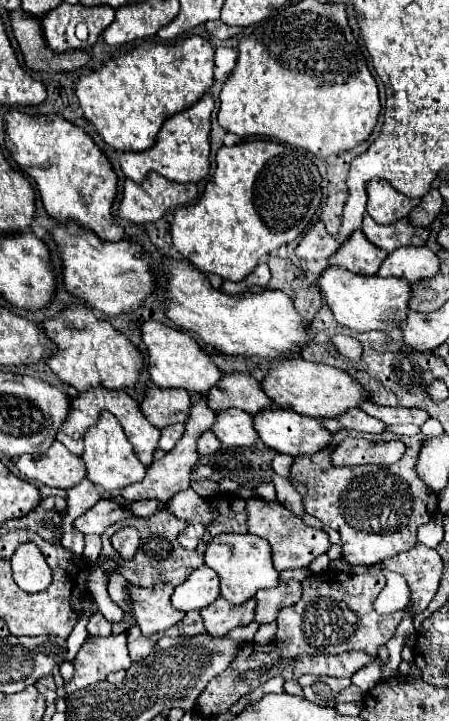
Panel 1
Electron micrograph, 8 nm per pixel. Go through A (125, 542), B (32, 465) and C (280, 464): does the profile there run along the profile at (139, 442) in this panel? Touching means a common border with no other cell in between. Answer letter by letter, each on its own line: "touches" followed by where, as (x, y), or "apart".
A: apart
B: touches (67, 447)
C: apart

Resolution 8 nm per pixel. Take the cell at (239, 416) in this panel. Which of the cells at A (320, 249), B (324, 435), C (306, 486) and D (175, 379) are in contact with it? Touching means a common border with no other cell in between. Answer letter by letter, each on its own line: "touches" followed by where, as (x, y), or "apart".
A: apart
B: touches (254, 427)
C: apart
D: apart

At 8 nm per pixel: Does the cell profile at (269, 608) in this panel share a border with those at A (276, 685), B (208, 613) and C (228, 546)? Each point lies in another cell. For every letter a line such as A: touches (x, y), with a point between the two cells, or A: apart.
A: apart
B: touches (254, 608)
C: touches (266, 588)

